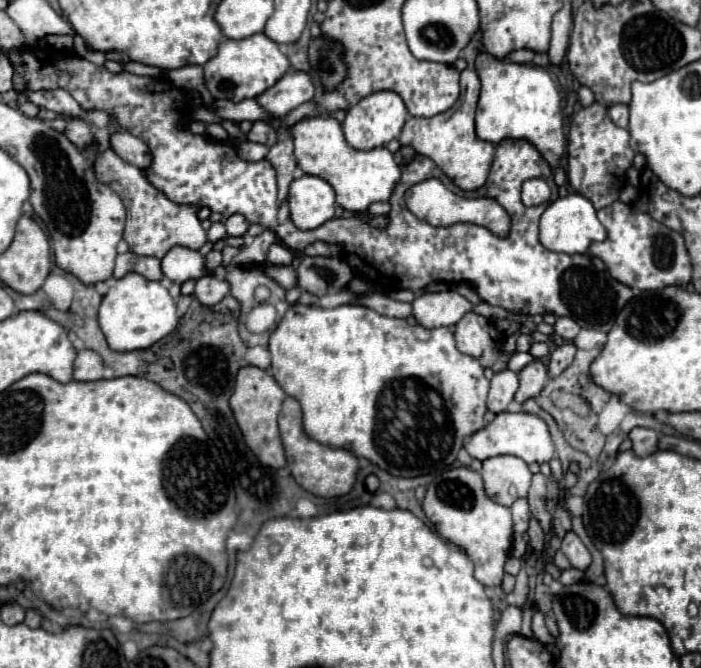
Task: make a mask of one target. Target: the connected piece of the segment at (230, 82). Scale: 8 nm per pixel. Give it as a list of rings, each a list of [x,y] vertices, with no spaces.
[[[257,33],[239,41],[235,39],[221,41],[217,55],[203,65],[203,71],[205,87],[211,91],[215,99],[243,101],[257,97],[265,89],[273,87],[289,71],[289,59],[283,55],[275,41],[271,41],[265,33]]]

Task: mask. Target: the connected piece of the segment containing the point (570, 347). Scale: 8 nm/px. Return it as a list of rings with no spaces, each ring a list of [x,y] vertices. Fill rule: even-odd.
[[[569,341],[569,343],[559,345],[559,347],[551,353],[551,359],[549,359],[549,379],[561,375],[561,373],[571,365],[575,353],[577,353],[575,343]]]

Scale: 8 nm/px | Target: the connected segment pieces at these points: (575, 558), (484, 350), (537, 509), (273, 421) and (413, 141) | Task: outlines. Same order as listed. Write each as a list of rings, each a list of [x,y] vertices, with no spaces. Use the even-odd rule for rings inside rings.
[[[567,531],[565,533],[565,537],[561,539],[561,551],[569,559],[571,567],[575,567],[579,571],[585,571],[591,565],[591,553],[583,545],[583,541],[577,537],[575,531]]]
[[[467,313],[455,325],[455,341],[461,353],[467,353],[483,367],[491,367],[493,371],[501,371],[507,367],[507,355],[503,355],[501,345],[491,335],[491,321],[477,313]]]
[[[535,473],[531,487],[529,487],[529,511],[531,517],[535,517],[543,529],[543,533],[551,531],[551,515],[547,511],[547,503],[545,503],[545,495],[547,495],[547,477],[543,473]]]
[[[241,367],[237,373],[237,383],[235,391],[231,395],[231,409],[233,415],[239,423],[239,429],[243,433],[245,443],[249,449],[255,453],[255,457],[273,469],[285,467],[285,453],[283,453],[283,443],[279,437],[279,427],[277,427],[277,417],[281,411],[281,403],[285,399],[285,391],[279,387],[279,383],[259,367]],[[277,439],[279,439],[279,465],[277,465]]]
[[[465,69],[465,71],[461,71],[461,81],[465,81],[467,89],[465,89],[465,95],[463,95],[459,107],[455,107],[447,113],[439,113],[429,119],[409,117],[399,135],[399,143],[409,145],[417,153],[433,159],[437,163],[437,167],[449,179],[453,179],[463,191],[473,191],[473,189],[479,189],[487,181],[487,175],[489,175],[489,169],[493,163],[493,155],[495,155],[495,145],[487,143],[475,135],[475,107],[477,107],[477,99],[479,99],[477,73],[471,69]]]

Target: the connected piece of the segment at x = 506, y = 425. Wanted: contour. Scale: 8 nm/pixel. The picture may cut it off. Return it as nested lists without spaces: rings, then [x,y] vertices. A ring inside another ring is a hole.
[[[507,411],[499,413],[485,429],[477,431],[473,437],[467,439],[465,449],[469,451],[471,457],[479,461],[495,457],[495,455],[515,455],[527,463],[533,463],[533,461],[545,463],[545,461],[551,461],[551,457],[555,455],[555,445],[549,435],[547,423],[541,417],[523,413],[523,411],[521,413],[507,413]]]

